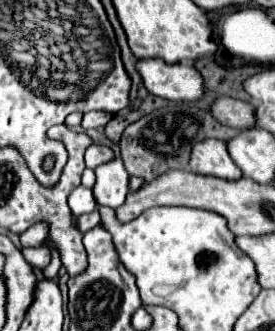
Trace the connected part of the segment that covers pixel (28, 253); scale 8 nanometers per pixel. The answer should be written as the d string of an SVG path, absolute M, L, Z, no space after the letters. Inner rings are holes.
M45 246L23 248L21 252L25 254L25 260L29 260L29 264L35 266L35 268L45 268L51 262L51 250L45 248Z

